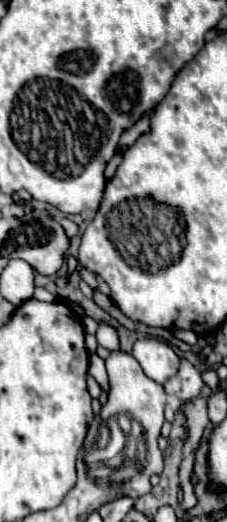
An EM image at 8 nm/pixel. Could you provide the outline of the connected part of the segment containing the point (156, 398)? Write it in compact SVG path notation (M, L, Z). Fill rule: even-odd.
M110 351L110 355L104 359L104 363L106 363L106 371L108 371L110 393L108 393L106 405L102 406L100 418L107 420L111 416L126 412L140 425L144 425L144 435L148 441L148 461L152 461L152 467L154 467L152 473L160 475L164 469L164 459L162 459L162 451L158 449L158 437L160 437L160 429L164 423L164 407L166 407L168 395L164 393L162 385L158 385L156 381L152 381L144 375L138 361L130 353Z

